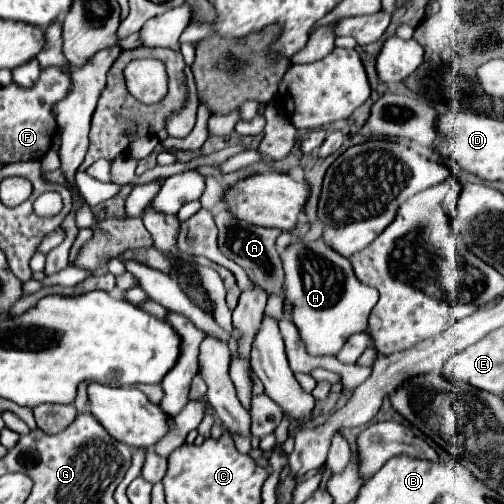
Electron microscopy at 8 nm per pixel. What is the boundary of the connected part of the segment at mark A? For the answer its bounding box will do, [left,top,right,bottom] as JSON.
[215,210,293,318]

